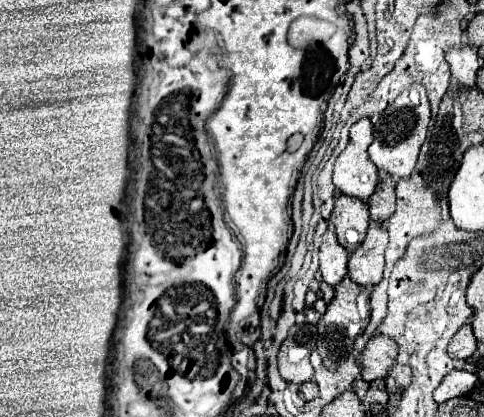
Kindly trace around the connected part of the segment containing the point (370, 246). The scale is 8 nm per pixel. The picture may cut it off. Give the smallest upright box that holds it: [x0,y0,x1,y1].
[349,222,387,288]

